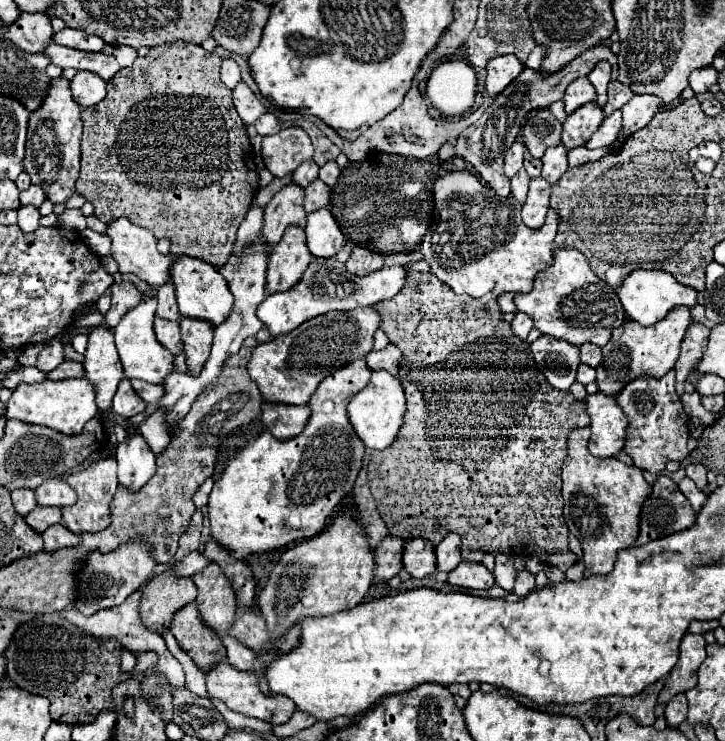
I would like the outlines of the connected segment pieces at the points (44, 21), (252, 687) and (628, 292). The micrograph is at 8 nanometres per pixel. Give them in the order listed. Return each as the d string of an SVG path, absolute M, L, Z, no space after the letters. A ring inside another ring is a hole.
M21 13L13 25L5 25L7 39L19 49L29 53L45 51L45 45L51 45L53 29L45 13Z
M221 663L215 669L211 669L205 675L205 679L207 679L209 695L215 699L221 699L231 711L237 711L241 715L267 721L271 725L281 725L281 723L287 723L295 711L293 701L289 701L285 695L277 695L277 693L265 695L257 687L257 677L253 677L253 673L241 673L239 669L233 669L233 665L229 665L229 663Z
M633 271L619 287L619 299L633 321L641 325L655 325L657 321L665 319L665 315L675 307L683 305L693 309L697 305L697 291L679 283L667 271Z

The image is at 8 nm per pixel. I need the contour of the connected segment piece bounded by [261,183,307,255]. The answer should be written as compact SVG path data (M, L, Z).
M291 183L287 187L283 187L265 207L261 233L263 233L263 243L265 243L267 255L271 253L275 243L281 241L281 237L289 225L305 227L307 213L303 209L303 195L305 195L305 191L301 187L297 187L295 183Z

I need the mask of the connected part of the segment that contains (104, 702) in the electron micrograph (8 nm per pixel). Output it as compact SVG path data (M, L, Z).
M59 613L39 615L19 625L5 649L5 659L7 677L13 685L47 697L51 701L51 719L67 725L87 725L93 723L101 711L115 709L111 697L113 685L129 677L119 667L119 641L99 639L69 623Z

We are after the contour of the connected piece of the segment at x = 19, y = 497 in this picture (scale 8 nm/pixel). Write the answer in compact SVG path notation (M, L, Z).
M15 489L11 493L11 499L13 499L13 507L15 511L25 517L29 515L35 507L37 507L37 501L35 501L35 493L31 489Z

